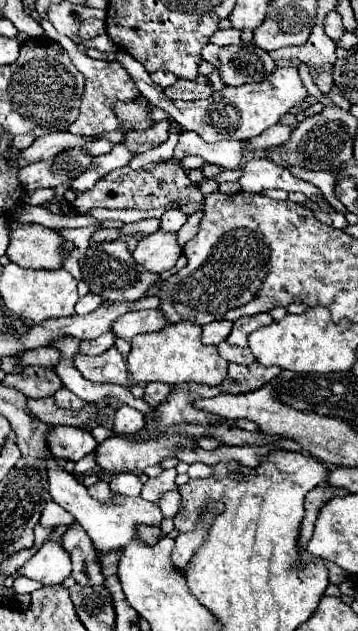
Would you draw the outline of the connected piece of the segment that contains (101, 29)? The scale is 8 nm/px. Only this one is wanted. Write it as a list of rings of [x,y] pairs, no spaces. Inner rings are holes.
[[[90,18],[90,20],[84,20],[84,22],[80,24],[80,32],[78,32],[78,36],[80,36],[82,40],[90,40],[90,38],[94,38],[94,36],[98,36],[98,34],[104,34],[104,32],[106,32],[104,20]]]

